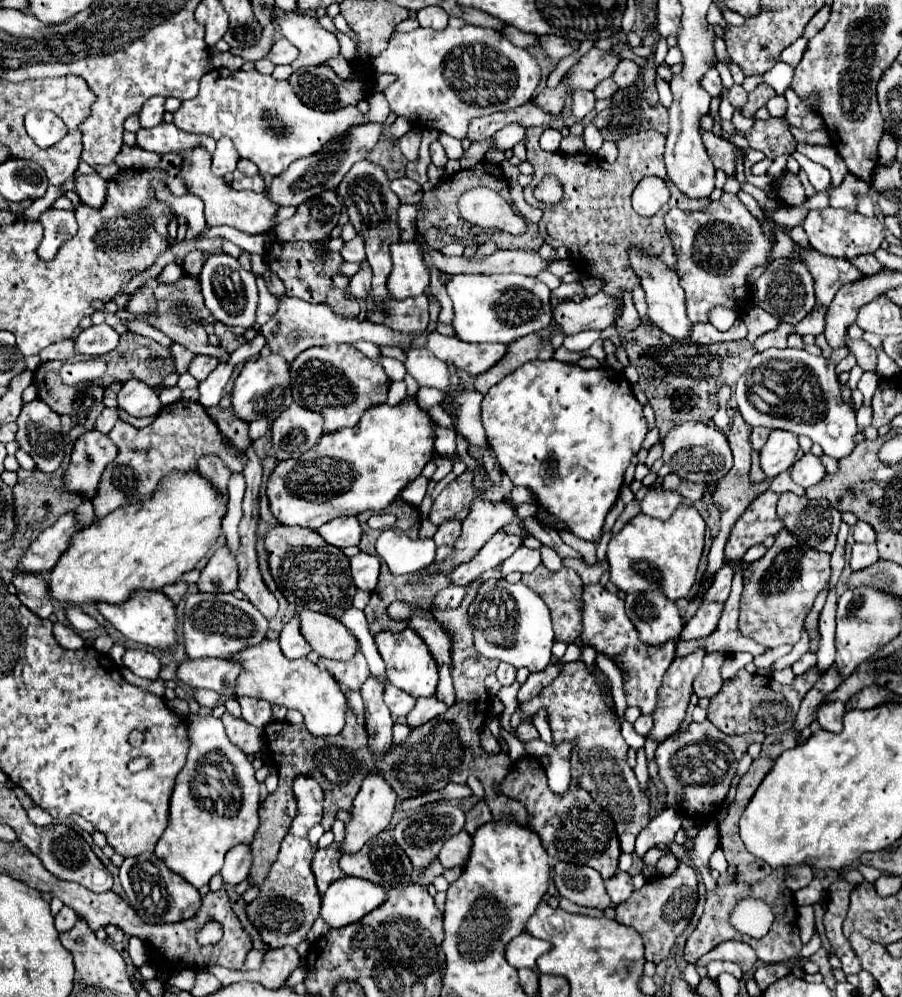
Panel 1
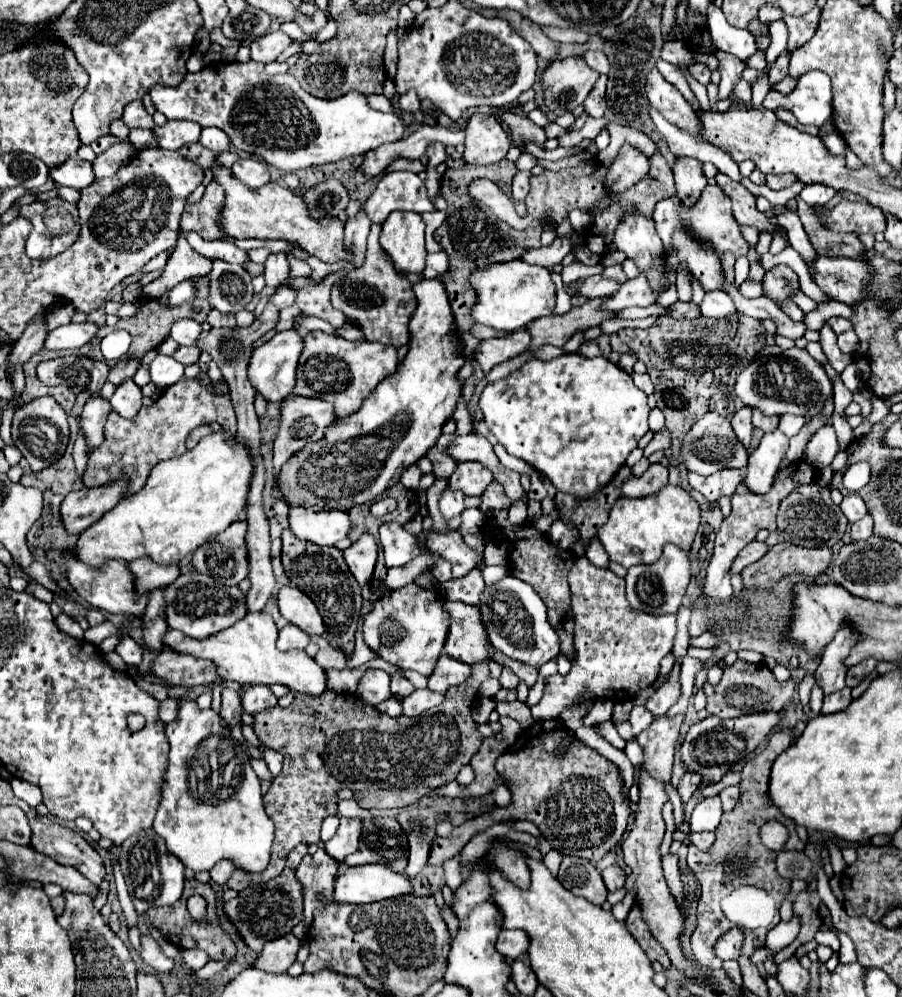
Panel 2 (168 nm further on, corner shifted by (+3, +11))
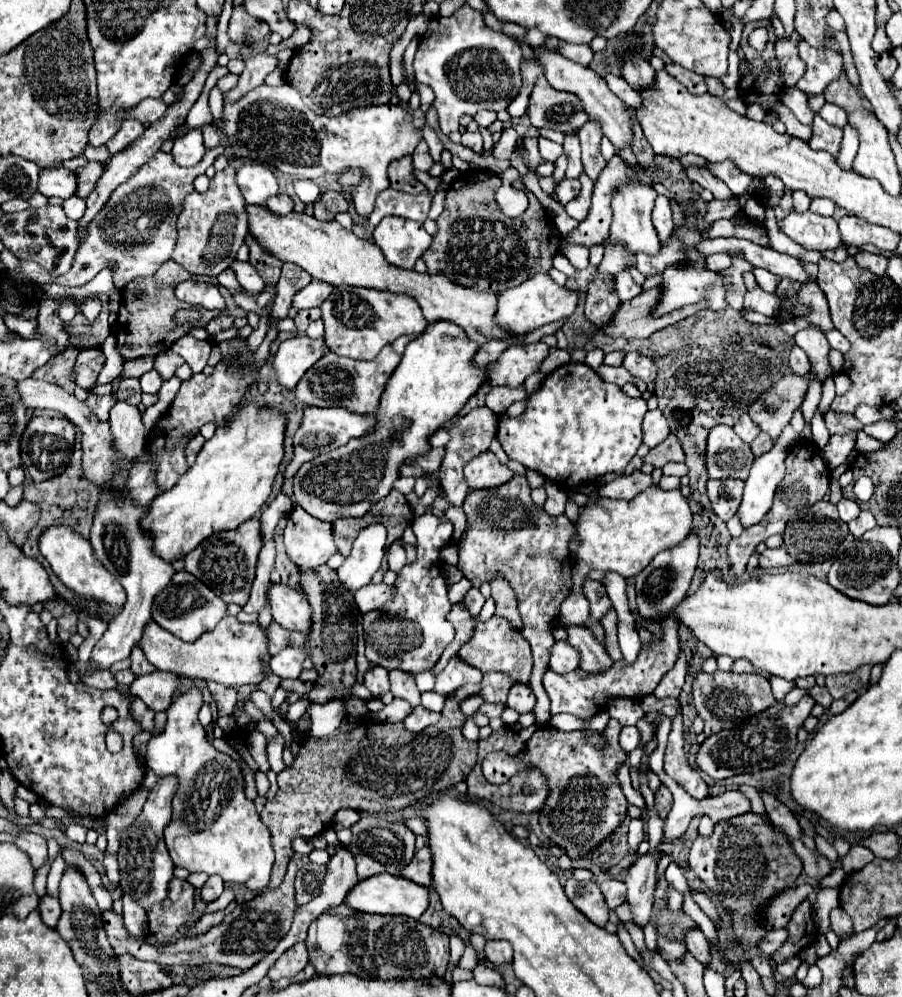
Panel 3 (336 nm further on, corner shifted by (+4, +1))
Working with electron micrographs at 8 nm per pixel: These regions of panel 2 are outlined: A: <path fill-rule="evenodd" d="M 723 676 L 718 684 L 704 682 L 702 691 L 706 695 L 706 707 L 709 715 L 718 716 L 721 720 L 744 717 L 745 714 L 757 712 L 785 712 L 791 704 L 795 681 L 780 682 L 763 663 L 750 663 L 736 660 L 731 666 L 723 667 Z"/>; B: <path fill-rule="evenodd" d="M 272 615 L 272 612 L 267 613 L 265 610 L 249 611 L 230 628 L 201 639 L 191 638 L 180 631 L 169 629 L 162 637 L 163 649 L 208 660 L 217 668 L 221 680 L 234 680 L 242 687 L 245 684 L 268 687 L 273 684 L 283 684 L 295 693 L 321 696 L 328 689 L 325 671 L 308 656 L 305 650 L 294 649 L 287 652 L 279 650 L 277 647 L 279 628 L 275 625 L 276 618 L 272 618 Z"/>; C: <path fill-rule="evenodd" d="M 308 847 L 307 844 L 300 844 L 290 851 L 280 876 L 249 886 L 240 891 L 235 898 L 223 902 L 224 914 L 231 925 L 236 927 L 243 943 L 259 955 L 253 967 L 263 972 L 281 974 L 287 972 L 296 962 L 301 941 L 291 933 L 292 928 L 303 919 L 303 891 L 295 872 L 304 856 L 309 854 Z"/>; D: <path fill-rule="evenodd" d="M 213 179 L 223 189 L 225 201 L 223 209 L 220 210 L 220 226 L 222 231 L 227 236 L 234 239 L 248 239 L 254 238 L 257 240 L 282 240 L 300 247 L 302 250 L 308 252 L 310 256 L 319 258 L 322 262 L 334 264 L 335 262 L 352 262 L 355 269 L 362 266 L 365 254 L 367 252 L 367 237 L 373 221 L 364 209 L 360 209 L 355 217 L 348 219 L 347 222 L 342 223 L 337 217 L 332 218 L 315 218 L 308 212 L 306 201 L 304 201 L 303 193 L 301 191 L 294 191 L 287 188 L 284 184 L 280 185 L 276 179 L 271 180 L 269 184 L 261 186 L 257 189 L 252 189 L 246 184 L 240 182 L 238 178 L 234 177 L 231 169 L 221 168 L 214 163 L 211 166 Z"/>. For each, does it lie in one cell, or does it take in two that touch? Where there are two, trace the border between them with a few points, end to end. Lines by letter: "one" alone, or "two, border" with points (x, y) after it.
A: one
B: one
C: two, border (290, 934), (287, 933), (267, 942), (262, 947), (259, 955)
D: two, border (345, 223), (343, 230), (344, 242), (348, 246), (352, 261)

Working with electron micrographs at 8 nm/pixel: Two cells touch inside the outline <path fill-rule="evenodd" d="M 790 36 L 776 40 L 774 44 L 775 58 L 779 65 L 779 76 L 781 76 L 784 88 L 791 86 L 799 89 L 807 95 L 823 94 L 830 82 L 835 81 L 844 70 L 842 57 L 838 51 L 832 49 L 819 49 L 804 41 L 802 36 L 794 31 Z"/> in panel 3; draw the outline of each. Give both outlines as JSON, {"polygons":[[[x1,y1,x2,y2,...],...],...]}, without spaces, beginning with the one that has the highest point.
{"polygons":[[[794,31,790,36,776,40,774,44,775,58,779,65,779,76,781,76,784,88,791,88,805,74,806,65,798,54,797,43,802,36]],[[804,39,798,41,797,47,806,70,794,87,807,95,823,94,828,84,835,81,844,70,842,57,838,51,813,47]]]}

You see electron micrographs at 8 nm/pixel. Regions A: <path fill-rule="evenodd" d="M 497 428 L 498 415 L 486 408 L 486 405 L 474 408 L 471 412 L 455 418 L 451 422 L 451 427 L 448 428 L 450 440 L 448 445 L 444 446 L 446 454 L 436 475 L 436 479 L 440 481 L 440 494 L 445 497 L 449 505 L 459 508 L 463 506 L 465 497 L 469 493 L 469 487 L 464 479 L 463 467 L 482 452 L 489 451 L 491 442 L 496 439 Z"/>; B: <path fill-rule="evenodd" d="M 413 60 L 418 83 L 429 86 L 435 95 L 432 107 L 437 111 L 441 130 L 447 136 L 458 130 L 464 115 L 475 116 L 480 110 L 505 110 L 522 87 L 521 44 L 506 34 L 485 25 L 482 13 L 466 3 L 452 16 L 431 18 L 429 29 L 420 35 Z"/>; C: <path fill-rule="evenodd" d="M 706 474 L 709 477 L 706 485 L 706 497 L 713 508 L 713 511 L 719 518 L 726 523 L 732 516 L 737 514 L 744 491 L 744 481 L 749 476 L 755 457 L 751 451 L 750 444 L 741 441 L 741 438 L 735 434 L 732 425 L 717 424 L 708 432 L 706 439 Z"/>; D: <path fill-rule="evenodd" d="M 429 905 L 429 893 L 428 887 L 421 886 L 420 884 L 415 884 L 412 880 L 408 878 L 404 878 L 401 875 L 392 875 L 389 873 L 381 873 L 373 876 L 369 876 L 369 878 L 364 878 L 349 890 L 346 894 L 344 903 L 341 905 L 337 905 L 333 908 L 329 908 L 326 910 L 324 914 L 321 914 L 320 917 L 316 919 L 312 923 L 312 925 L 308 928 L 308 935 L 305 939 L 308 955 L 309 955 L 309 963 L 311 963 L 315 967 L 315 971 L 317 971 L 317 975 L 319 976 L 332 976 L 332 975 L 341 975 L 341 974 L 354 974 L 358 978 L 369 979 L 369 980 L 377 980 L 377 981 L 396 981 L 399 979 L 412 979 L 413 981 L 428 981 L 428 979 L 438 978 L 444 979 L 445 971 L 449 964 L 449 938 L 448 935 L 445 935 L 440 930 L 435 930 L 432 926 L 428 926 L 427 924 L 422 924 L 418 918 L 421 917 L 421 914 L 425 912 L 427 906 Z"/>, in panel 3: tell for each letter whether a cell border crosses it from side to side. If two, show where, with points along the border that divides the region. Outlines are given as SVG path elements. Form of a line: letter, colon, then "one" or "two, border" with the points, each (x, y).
A: one
B: one
C: two, border (709, 480), (723, 479), (731, 476), (743, 481)
D: two, border (343, 904), (367, 913), (403, 914), (417, 919)

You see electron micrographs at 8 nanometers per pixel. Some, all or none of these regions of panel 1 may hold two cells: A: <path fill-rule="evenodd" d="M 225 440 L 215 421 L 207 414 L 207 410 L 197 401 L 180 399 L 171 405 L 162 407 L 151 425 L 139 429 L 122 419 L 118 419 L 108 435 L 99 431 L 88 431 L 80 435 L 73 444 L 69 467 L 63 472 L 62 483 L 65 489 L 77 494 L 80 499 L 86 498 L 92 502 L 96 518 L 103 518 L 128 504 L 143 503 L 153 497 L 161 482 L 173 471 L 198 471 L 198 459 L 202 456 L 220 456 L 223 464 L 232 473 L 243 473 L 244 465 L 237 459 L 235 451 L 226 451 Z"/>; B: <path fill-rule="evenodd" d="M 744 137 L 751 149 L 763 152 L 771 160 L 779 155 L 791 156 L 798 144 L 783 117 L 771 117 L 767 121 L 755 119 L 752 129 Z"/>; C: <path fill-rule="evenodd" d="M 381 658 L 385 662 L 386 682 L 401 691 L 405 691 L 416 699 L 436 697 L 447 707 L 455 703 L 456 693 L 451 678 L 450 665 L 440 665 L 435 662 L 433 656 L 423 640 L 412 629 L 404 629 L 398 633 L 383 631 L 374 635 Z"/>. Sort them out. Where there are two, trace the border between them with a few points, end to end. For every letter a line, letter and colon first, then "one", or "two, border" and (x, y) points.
A: two, border (108, 435), (116, 447), (117, 454), (104, 467), (96, 494), (91, 501)
B: one
C: two, border (438, 666), (437, 681), (434, 696)

